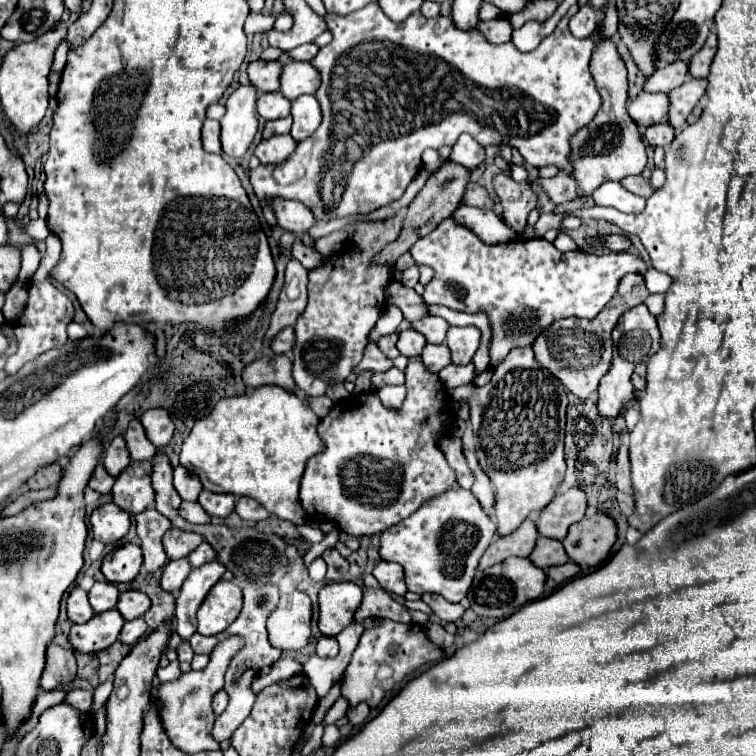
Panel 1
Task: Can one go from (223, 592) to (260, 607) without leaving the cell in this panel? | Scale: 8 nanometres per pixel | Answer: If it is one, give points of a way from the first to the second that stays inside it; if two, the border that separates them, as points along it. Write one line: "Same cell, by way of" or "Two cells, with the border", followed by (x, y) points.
Two cells, with the border (197, 633), (209, 637), (226, 630), (241, 613), (242, 597)

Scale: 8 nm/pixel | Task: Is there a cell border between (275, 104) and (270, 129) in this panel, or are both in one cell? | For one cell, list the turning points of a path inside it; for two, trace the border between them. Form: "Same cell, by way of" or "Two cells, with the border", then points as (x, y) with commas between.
Two cells, with the border (267, 121), (286, 118), (290, 115)

